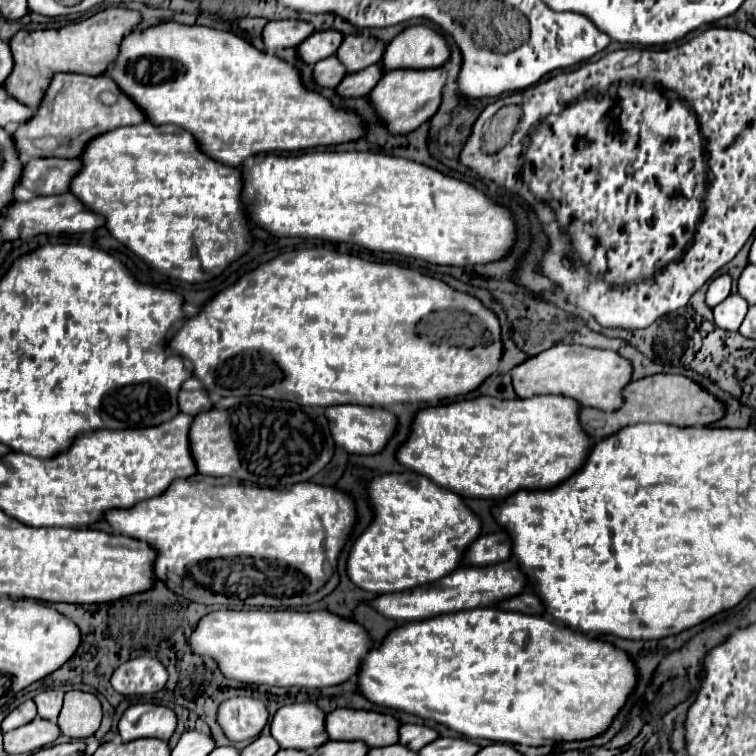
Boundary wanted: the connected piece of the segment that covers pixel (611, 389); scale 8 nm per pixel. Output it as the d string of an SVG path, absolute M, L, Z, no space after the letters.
M556 344L512 370L512 384L520 398L538 394L574 396L582 406L598 410L618 410L624 406L622 390L632 380L632 362L618 352L588 348L578 344Z

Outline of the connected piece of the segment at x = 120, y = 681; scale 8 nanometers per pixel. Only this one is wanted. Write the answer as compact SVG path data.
M138 656L130 662L124 662L122 666L118 666L118 670L114 670L110 678L112 688L124 696L154 694L162 690L166 682L168 672L162 662L148 656Z

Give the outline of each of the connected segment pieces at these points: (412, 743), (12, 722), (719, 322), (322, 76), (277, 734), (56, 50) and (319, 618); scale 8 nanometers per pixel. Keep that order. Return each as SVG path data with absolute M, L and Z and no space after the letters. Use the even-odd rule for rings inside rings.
M404 724L400 728L400 744L416 752L422 750L428 742L434 742L436 738L438 738L438 732L424 724Z
M26 700L24 704L20 704L16 710L12 710L12 712L4 718L4 722L2 722L2 732L10 732L10 730L14 730L14 728L20 728L20 726L32 722L36 716L38 716L36 704L34 704L32 700Z
M736 292L714 306L714 324L724 330L738 330L748 312L748 302Z
M328 56L324 60L320 60L314 68L314 80L320 88L334 88L342 82L342 78L346 76L346 68L344 64L338 60L338 56Z
M314 702L282 706L272 724L272 736L282 748L298 748L312 752L330 740L326 732L326 714Z
M106 8L88 20L58 28L58 30L52 28L52 30L18 32L10 42L10 48L14 54L14 70L10 78L4 82L4 88L18 102L30 108L38 108L54 74L76 72L76 74L100 76L106 70L110 70L112 64L116 62L124 36L136 30L140 22L142 22L142 14L138 10Z
M218 610L202 618L190 636L190 646L196 654L212 656L224 676L244 684L264 686L302 686L324 688L348 682L360 672L360 658L366 650L376 648L368 630L354 622L344 620L328 610L296 612L296 610Z

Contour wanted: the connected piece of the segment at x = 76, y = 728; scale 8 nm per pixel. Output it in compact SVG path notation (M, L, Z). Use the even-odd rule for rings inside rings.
M70 690L64 698L64 708L58 716L58 726L64 736L80 740L94 736L102 722L102 704L96 694Z

